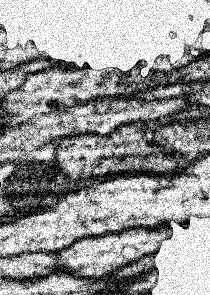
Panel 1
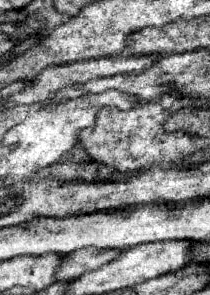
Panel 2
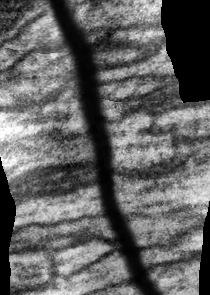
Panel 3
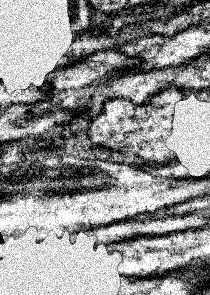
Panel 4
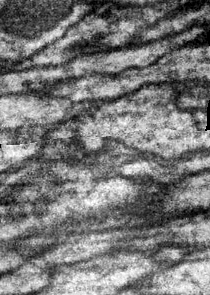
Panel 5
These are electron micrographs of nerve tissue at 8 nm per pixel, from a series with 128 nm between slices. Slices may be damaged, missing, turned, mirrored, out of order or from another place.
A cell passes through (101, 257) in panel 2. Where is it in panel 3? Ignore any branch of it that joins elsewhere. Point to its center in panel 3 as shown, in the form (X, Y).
(69, 261)

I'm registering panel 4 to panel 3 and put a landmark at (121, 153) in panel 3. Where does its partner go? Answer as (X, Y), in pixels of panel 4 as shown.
(146, 142)

